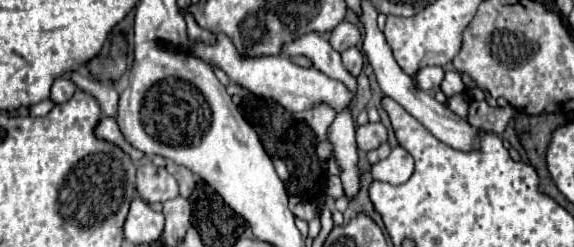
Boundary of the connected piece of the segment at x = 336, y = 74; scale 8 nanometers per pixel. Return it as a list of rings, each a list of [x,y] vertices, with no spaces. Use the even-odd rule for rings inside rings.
[[[309,32],[293,42],[287,42],[281,46],[281,54],[283,56],[305,56],[311,60],[313,68],[325,72],[331,78],[343,80],[343,84],[347,84],[347,88],[351,88],[351,92],[357,90],[357,80],[343,68],[339,52],[335,52],[331,48],[331,44],[327,40],[323,40],[317,32]]]

